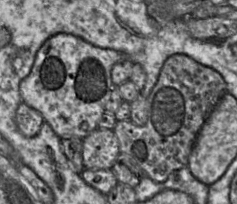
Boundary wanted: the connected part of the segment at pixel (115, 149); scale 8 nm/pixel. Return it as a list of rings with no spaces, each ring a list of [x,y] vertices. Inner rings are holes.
[[[96,129],[82,143],[85,169],[111,170],[120,155],[119,141],[112,130]]]

